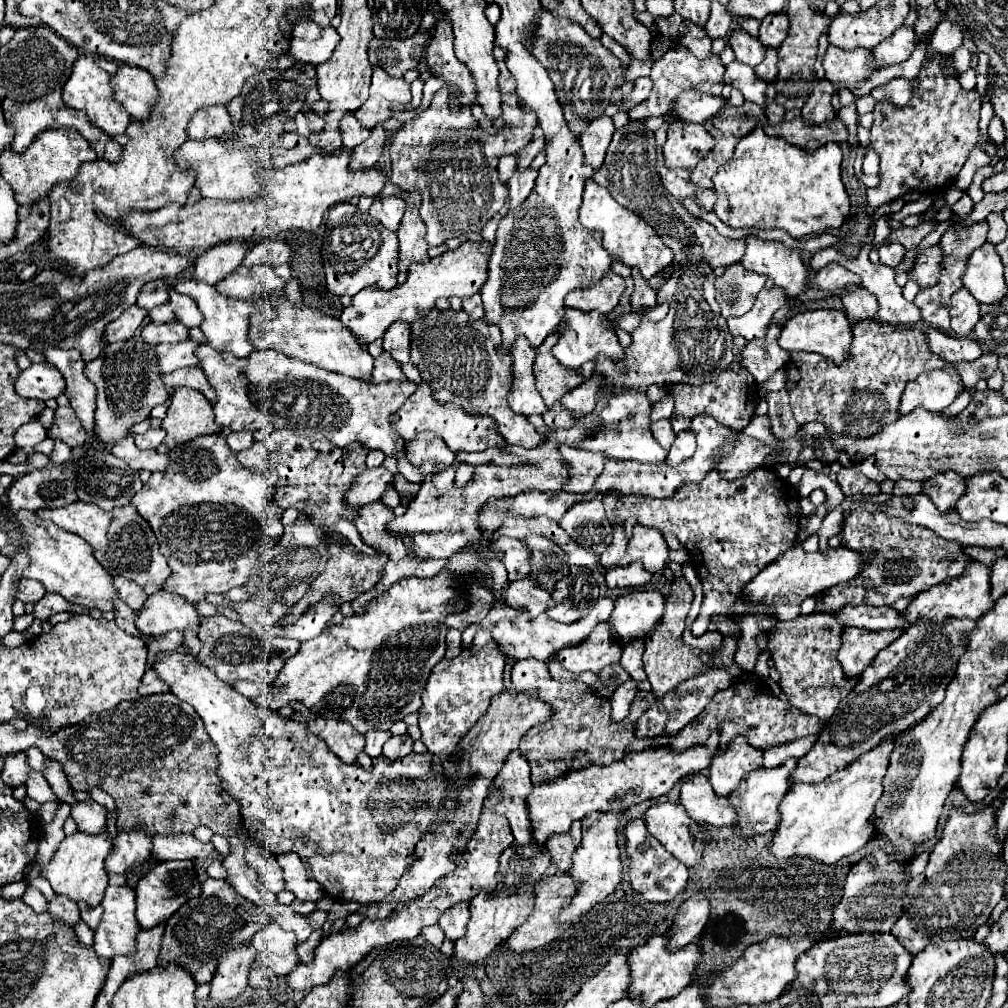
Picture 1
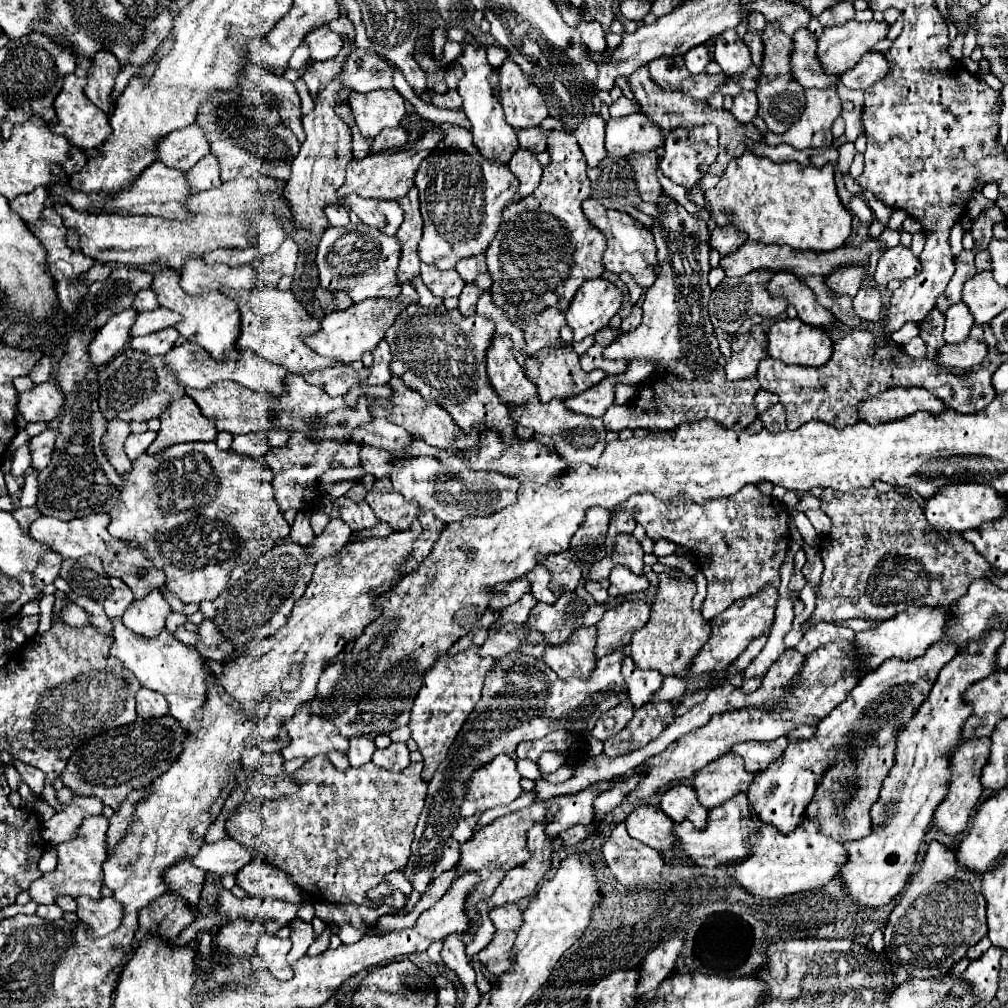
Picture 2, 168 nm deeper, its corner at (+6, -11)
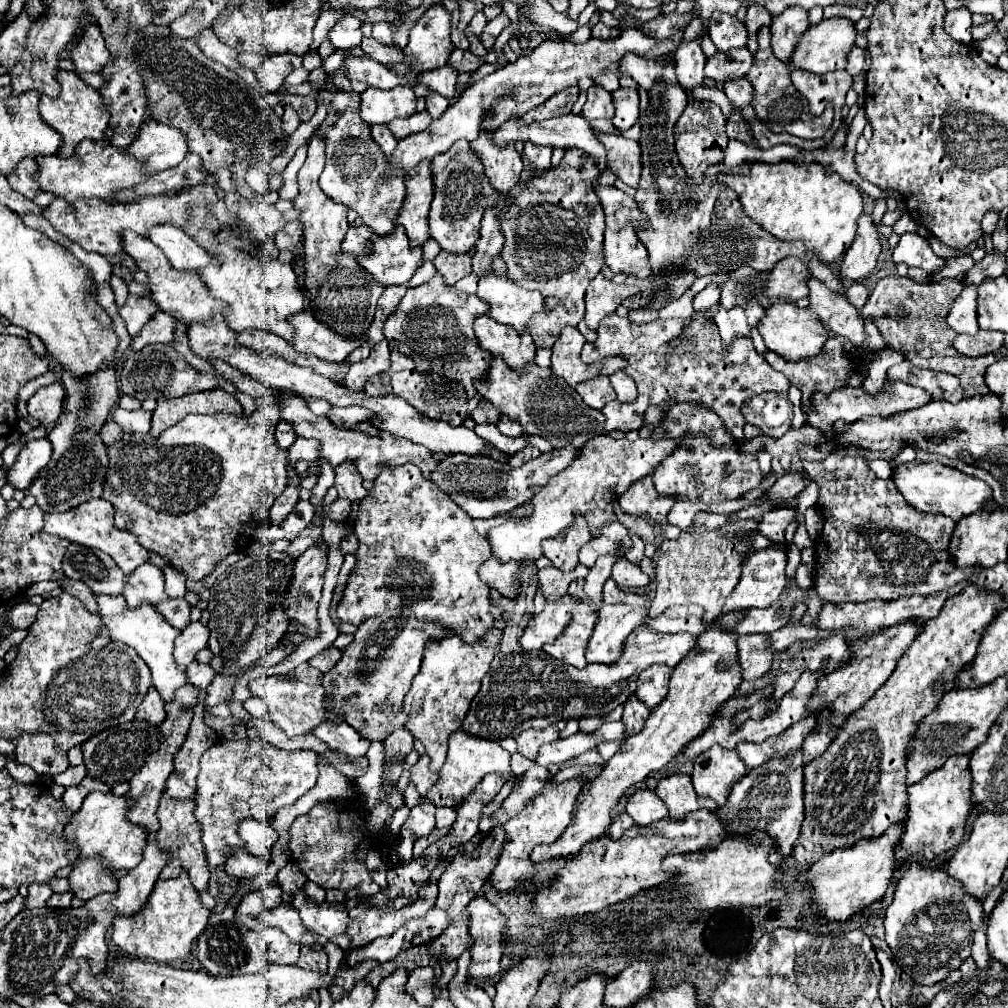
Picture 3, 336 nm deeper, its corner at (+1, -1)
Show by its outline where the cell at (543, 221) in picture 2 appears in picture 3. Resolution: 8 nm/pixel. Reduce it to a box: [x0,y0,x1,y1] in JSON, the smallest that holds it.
[500,149,606,348]

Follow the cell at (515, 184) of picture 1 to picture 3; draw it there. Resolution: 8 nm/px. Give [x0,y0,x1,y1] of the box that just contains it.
[522,143,552,169]

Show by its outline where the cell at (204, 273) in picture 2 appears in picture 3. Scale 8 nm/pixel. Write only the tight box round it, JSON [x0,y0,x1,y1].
[148,225,214,271]

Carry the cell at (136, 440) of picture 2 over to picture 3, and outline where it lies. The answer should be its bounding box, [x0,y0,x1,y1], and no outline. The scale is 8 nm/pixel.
[112,407,152,435]

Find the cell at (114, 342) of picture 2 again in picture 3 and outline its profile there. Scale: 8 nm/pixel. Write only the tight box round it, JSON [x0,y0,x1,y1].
[110,275,128,307]

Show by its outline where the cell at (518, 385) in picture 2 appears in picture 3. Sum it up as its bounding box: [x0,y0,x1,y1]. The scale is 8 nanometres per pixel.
[474,317,536,375]

